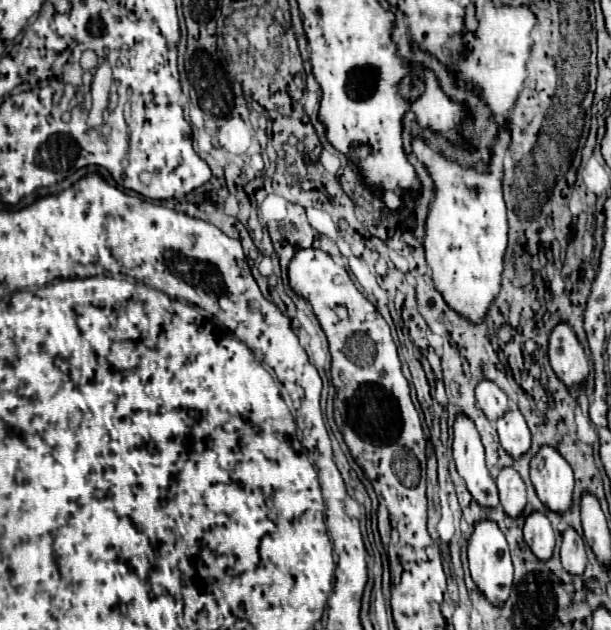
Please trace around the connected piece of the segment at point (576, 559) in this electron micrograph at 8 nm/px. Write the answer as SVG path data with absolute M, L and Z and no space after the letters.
M568 528L562 534L562 566L566 572L580 576L586 568L586 550L584 550L584 540L574 532L574 528Z

